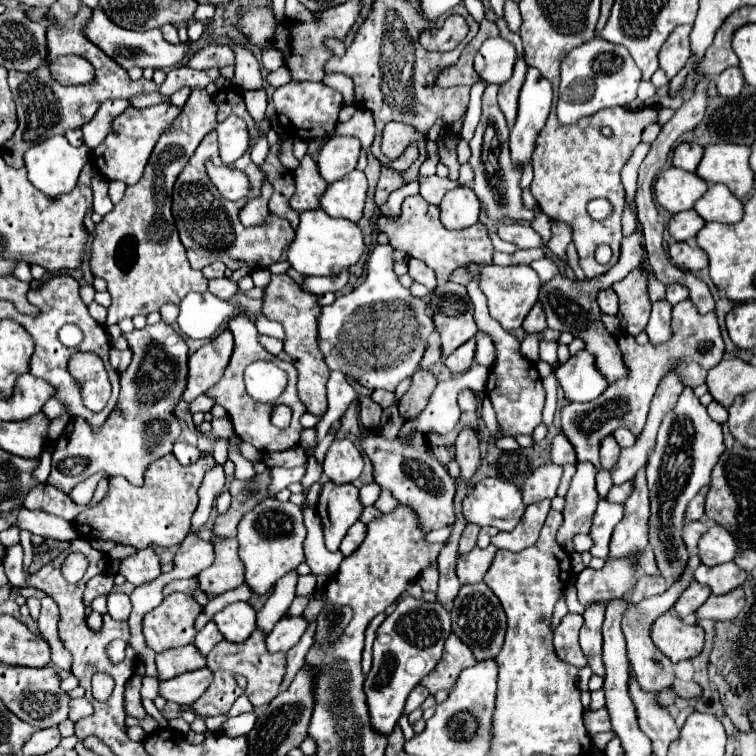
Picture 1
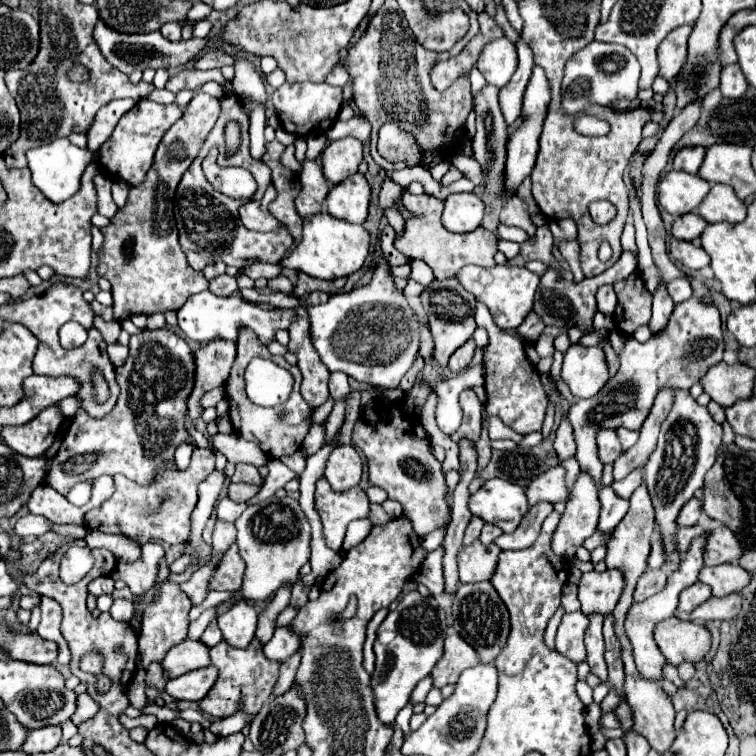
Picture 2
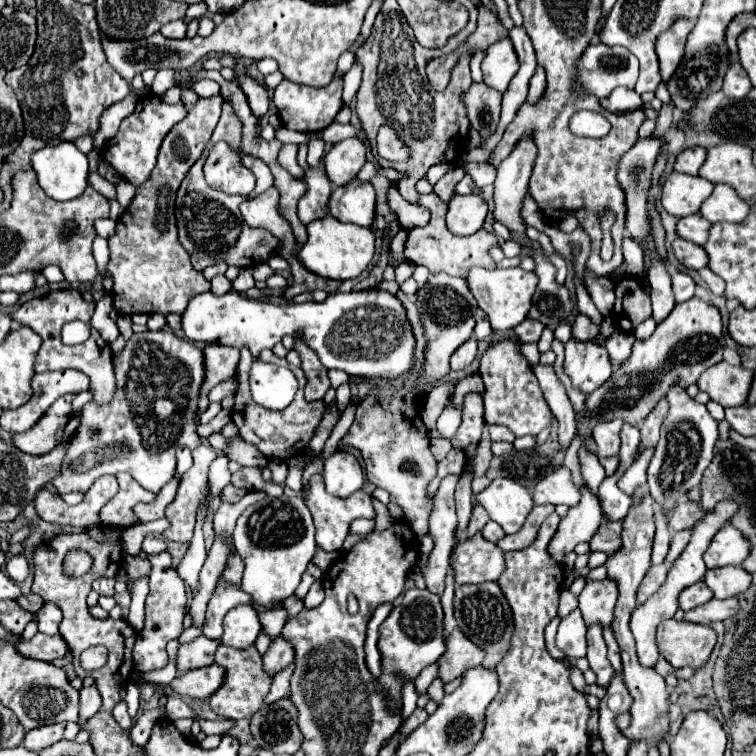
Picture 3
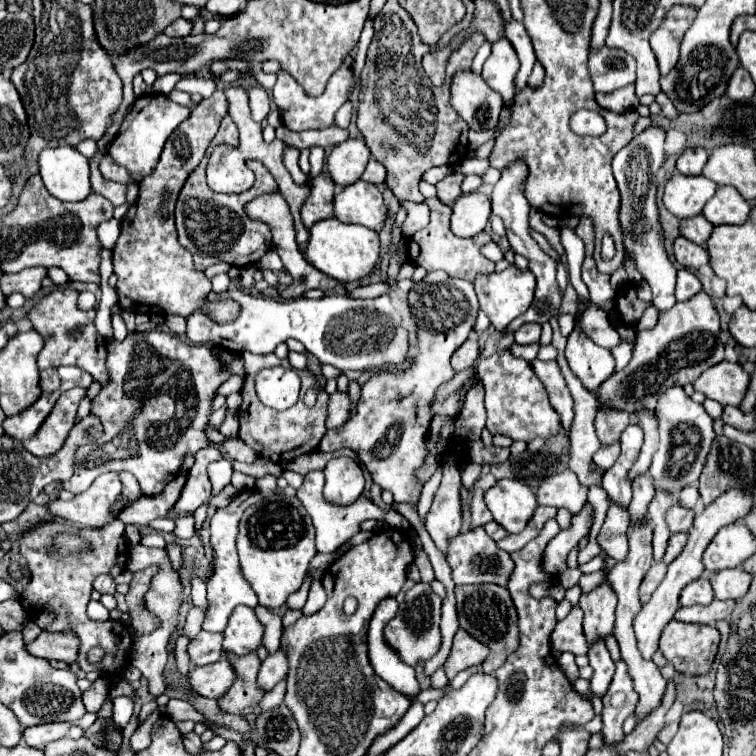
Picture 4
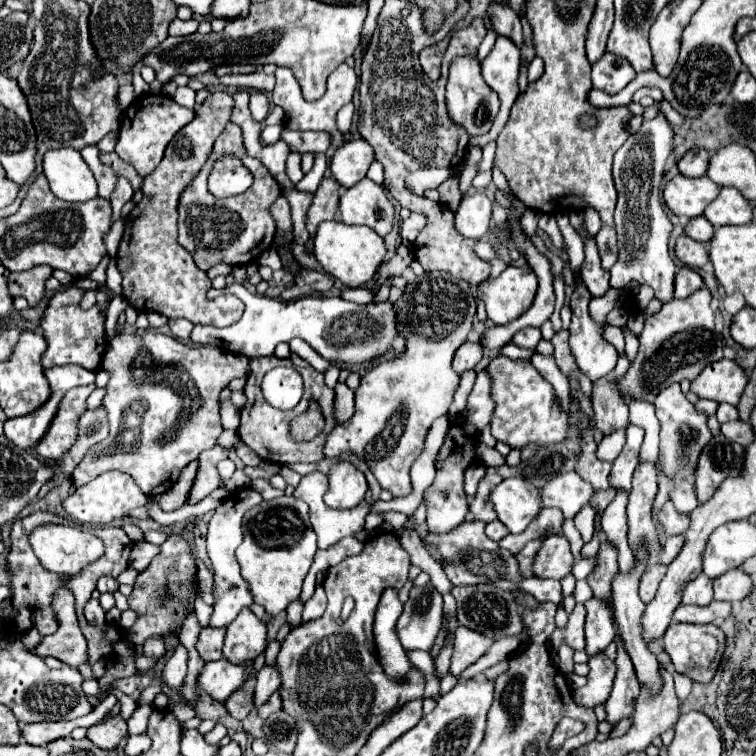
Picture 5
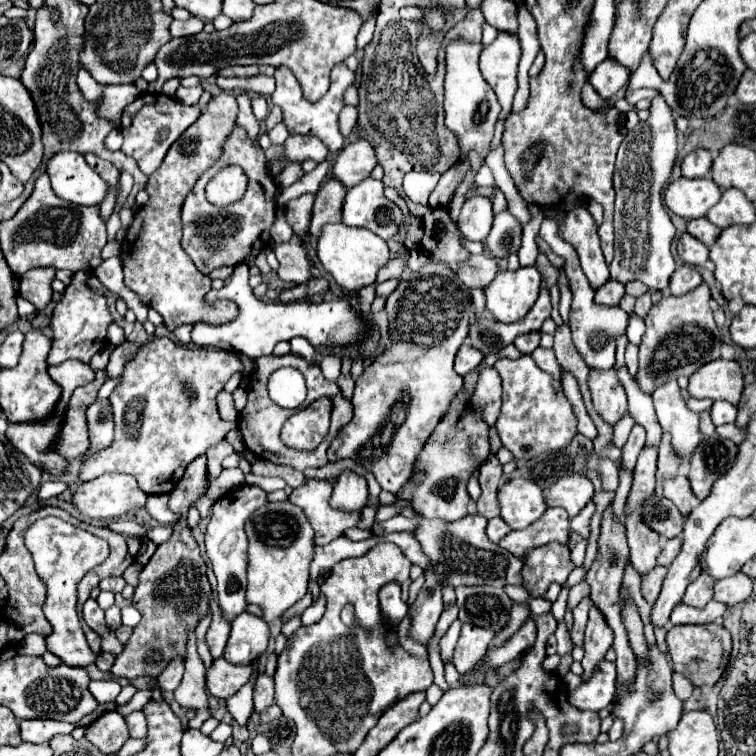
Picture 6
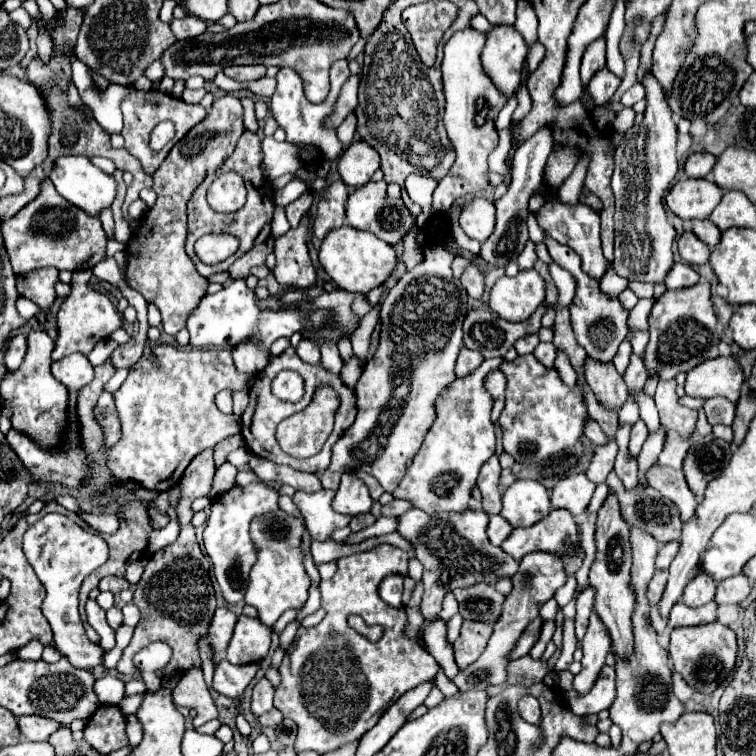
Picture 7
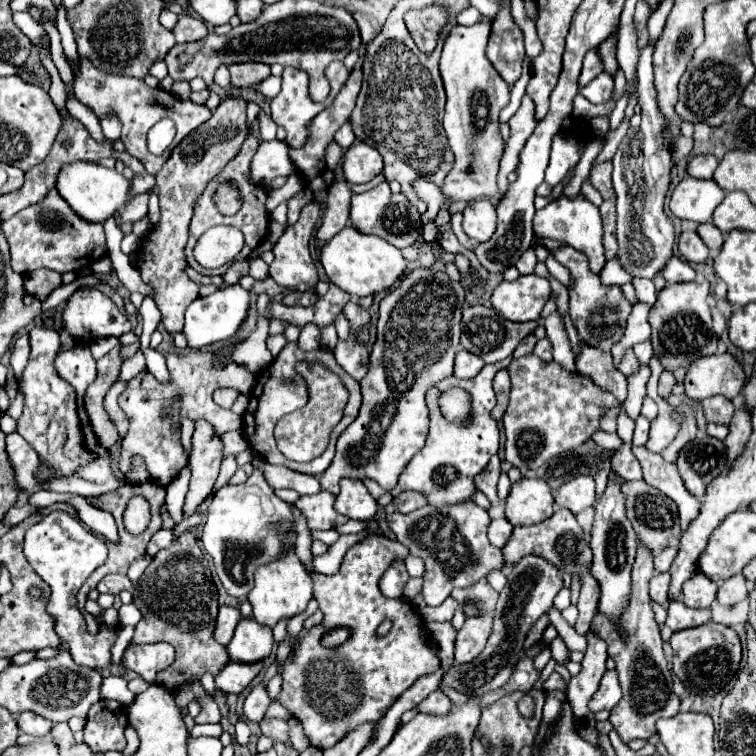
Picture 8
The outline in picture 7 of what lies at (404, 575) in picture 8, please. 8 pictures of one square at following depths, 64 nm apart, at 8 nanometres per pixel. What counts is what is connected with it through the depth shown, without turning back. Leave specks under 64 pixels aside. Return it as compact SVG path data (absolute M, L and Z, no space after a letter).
M388 576L384 584L380 584L380 598L392 608L402 608L402 582L402 576Z

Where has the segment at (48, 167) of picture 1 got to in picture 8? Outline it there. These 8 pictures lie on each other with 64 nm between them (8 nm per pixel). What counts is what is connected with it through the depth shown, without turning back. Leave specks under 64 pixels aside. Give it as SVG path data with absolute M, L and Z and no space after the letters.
M84 160L64 164L60 176L56 178L56 186L60 196L70 204L70 208L88 222L104 222L108 216L112 216L116 210L122 210L128 204L130 182L116 170L108 170L100 164Z

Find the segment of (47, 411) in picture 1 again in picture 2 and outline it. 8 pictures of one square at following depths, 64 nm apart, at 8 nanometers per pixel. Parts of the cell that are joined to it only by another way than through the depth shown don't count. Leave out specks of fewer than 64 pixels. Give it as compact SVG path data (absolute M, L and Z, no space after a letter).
M76 396L65 398L56 403L65 418L73 418L80 408L80 400Z

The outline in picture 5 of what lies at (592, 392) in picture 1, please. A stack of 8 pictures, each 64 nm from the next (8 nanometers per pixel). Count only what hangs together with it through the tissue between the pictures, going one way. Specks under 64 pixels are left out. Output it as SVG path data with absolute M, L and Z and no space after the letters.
M584 284L574 286L572 294L572 324L570 324L570 350L576 360L576 366L582 374L586 374L592 382L606 378L618 360L618 352L614 346L602 340L600 326L594 324L588 316L590 294Z

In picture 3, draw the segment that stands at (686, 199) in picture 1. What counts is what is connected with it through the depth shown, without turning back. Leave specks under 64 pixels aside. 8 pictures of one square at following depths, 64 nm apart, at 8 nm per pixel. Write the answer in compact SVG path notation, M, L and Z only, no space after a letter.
M672 172L662 184L662 206L676 218L696 214L702 202L712 194L714 184L700 176Z

